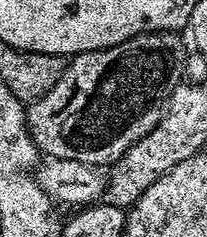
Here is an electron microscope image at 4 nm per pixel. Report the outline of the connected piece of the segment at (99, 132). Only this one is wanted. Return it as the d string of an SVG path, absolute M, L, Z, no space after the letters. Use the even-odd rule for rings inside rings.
M177 32L141 33L105 57L88 89L82 94L82 70L87 54L75 53L69 58L64 75L43 97L25 106L26 125L34 144L46 157L79 160L88 165L109 167L121 159L148 131L160 123L174 89L182 77L182 41ZM118 112L130 113L134 118L123 129L114 129Z

